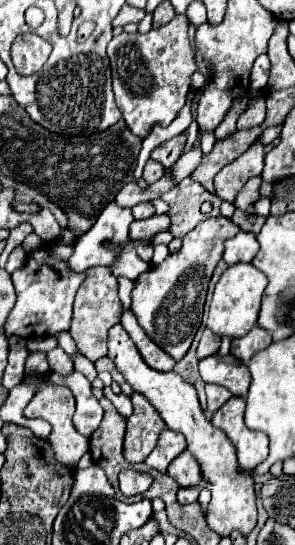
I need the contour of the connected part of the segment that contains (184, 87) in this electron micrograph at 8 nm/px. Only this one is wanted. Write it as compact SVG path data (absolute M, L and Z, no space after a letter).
M175 16L163 28L147 34L123 32L113 36L107 44L107 56L111 60L115 102L129 130L135 136L145 138L153 124L169 126L185 106L187 92L191 90L191 76L197 72L195 48L187 36L187 18Z

